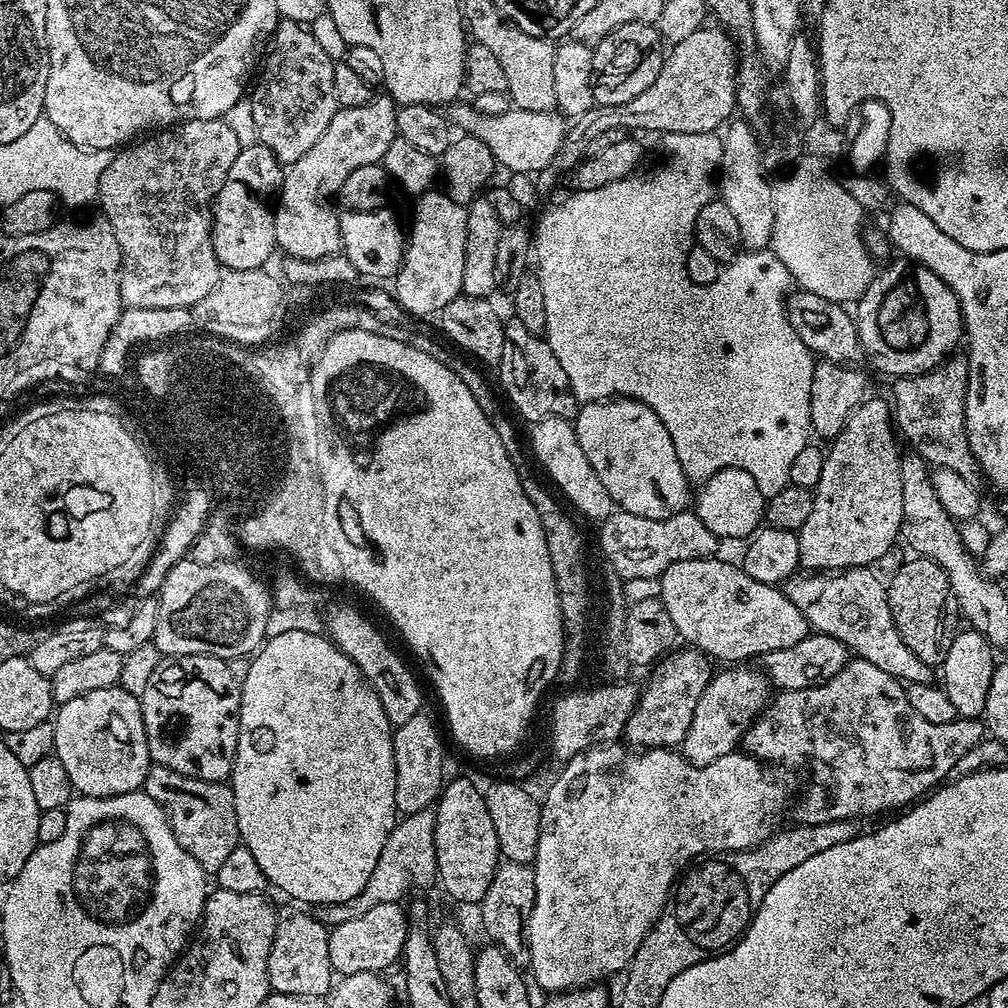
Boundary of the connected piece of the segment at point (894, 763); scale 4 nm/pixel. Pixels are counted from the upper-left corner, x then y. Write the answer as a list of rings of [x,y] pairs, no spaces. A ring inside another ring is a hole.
[[[852,658],[849,659],[848,665],[845,668],[838,670],[838,674],[834,674],[834,678],[821,680],[819,684],[814,685],[812,688],[807,688],[806,690],[786,690],[785,692],[777,691],[769,699],[764,711],[757,716],[756,721],[748,728],[748,732],[744,735],[742,741],[742,748],[747,755],[755,757],[765,765],[785,764],[788,768],[805,768],[808,771],[808,780],[812,784],[805,786],[804,797],[796,804],[797,817],[795,819],[799,823],[817,824],[818,822],[834,822],[835,820],[863,821],[865,819],[864,816],[876,816],[879,812],[890,811],[891,808],[896,808],[895,810],[903,809],[905,806],[919,801],[925,794],[931,793],[937,785],[947,781],[957,771],[957,769],[955,770],[956,763],[979,742],[980,735],[983,737],[985,732],[986,729],[979,719],[957,718],[945,724],[926,722],[926,718],[922,718],[914,710],[914,706],[910,706],[908,693],[901,681],[896,680],[890,674],[886,674],[886,670],[878,670],[878,666],[873,666],[871,662]]]

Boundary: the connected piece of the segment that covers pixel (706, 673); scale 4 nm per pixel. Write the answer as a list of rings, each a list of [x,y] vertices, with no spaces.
[[[684,646],[681,649],[681,652],[676,652],[677,650],[669,651],[655,665],[654,671],[656,673],[653,674],[652,681],[639,693],[636,708],[630,714],[630,718],[624,727],[622,740],[625,745],[639,746],[644,750],[672,748],[686,738],[686,730],[690,728],[690,722],[694,720],[694,706],[698,706],[698,698],[702,698],[702,690],[706,690],[706,686],[712,681],[714,664],[703,652],[697,652],[691,646]]]

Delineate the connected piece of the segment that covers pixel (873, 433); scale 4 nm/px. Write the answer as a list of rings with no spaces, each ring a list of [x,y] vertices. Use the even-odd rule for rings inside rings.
[[[865,398],[850,414],[846,426],[827,445],[822,478],[812,492],[810,518],[798,533],[800,568],[812,574],[866,568],[883,561],[901,535],[902,449],[896,445],[898,432],[889,401]]]

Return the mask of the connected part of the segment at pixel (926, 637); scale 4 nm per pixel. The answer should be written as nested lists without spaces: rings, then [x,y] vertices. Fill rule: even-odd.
[[[923,558],[911,559],[905,564],[903,561],[891,573],[892,581],[887,581],[890,614],[894,614],[894,626],[898,626],[902,642],[910,646],[910,650],[914,650],[914,654],[918,654],[922,662],[940,666],[958,633],[956,623],[961,623],[962,620],[954,580],[949,569],[938,566],[938,562]]]

